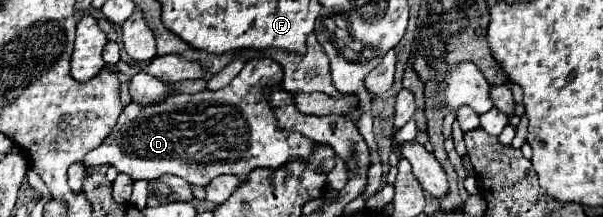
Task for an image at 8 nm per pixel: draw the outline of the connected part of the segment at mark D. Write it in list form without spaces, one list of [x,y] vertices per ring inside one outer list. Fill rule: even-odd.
[[[252,59],[244,65],[244,69],[220,91],[200,91],[194,95],[172,95],[168,101],[160,101],[160,105],[136,105],[130,103],[122,109],[116,127],[108,135],[108,139],[96,147],[88,157],[84,157],[84,165],[114,165],[120,173],[130,175],[132,179],[158,179],[164,173],[178,175],[186,179],[190,185],[208,185],[216,175],[238,175],[246,177],[256,167],[280,167],[286,161],[308,157],[312,153],[314,141],[306,139],[300,133],[282,131],[276,123],[276,117],[264,97],[266,83],[282,83],[282,67],[274,59]]]

